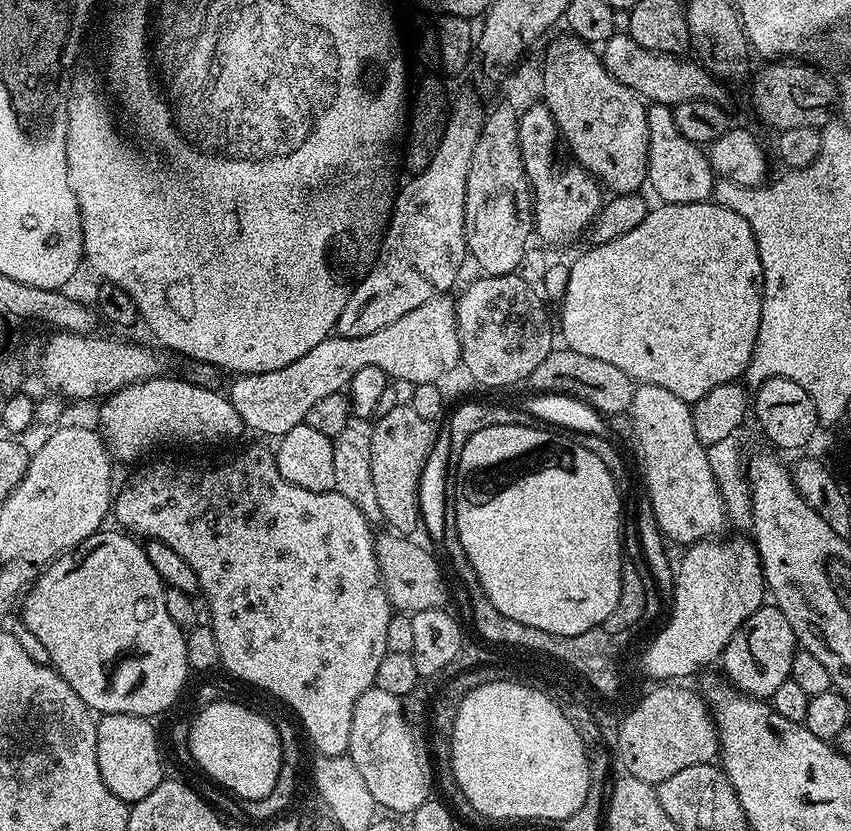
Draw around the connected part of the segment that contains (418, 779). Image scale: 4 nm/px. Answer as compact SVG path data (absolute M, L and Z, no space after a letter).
M373 686L362 694L362 698L358 698L354 706L354 718L350 722L350 742L346 755L358 766L367 789L373 795L373 802L381 809L389 808L392 812L410 814L430 798L431 792L428 791L433 791L434 776L430 771L430 764L428 766L420 757L420 744L412 732L415 732L413 725L408 724L403 714L401 697L386 694L386 690Z

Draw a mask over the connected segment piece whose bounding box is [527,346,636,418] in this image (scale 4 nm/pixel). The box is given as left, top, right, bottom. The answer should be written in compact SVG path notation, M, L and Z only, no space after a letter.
M567 346L553 347L552 352L539 363L527 378L533 393L553 392L556 395L569 395L580 399L605 418L612 418L619 412L627 413L632 407L636 384L623 370L618 370L614 362L602 362L599 358L590 358L587 354L578 354Z

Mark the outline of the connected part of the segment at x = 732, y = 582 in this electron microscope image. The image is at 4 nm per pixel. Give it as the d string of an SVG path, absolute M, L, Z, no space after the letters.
M736 534L733 540L725 538L709 538L700 540L696 544L687 545L683 549L684 557L680 564L675 565L675 580L673 582L672 613L664 624L664 629L648 644L642 659L642 672L653 676L656 682L672 682L675 676L692 676L699 668L707 666L711 660L721 659L724 647L730 638L754 614L754 610L766 603L766 585L764 571L760 565L760 556L756 552L756 545L751 539Z

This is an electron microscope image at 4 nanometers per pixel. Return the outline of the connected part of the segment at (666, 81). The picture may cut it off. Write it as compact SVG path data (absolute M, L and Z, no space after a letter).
M627 34L614 35L602 45L602 59L608 73L618 78L622 86L638 93L645 102L675 106L691 100L709 100L715 104L727 101L728 92L724 89L727 87L703 64L684 58L680 54L646 50L646 46L638 46Z

